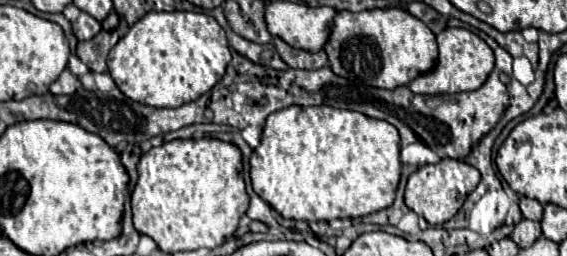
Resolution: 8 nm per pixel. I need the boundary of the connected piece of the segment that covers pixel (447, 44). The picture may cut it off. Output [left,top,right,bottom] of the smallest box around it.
[409,27,495,95]

